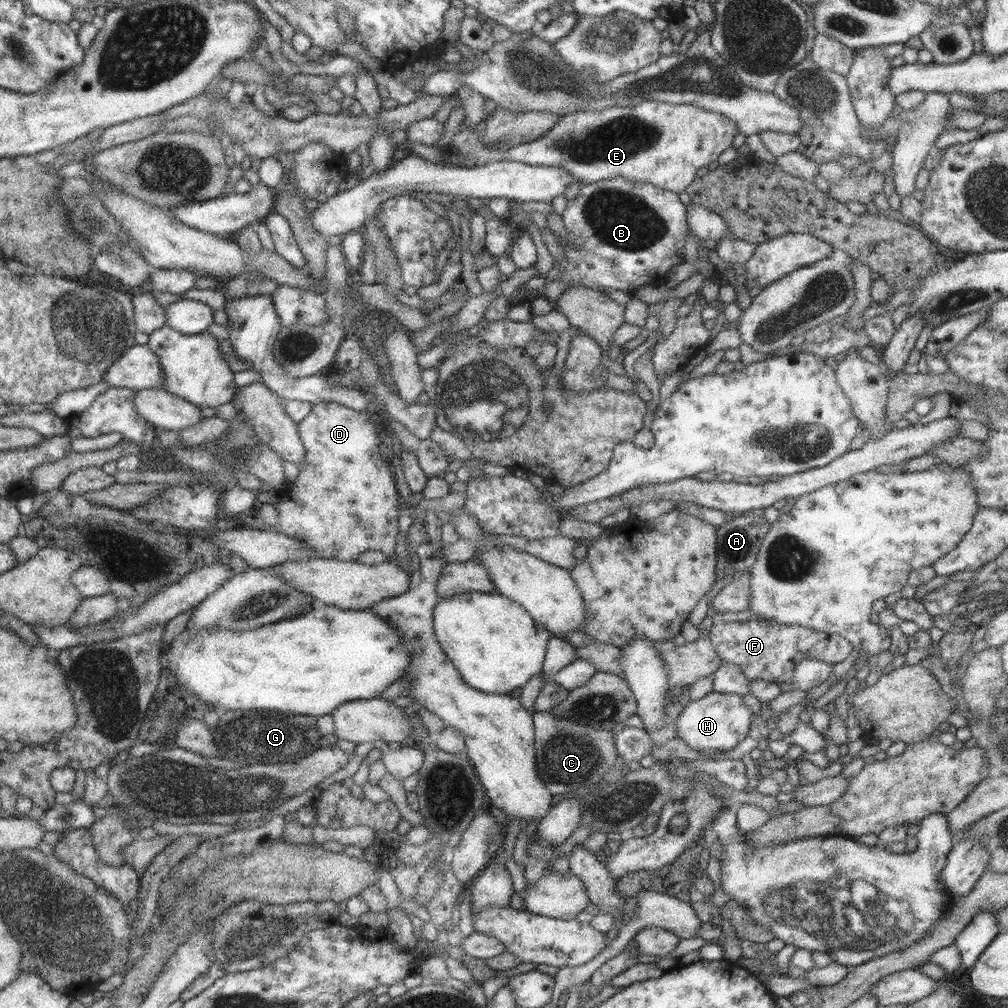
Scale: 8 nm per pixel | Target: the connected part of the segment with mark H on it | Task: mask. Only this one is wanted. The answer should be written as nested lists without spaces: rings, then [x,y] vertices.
[[[711,691],[699,700],[683,702],[683,710],[674,721],[676,736],[689,748],[712,758],[714,754],[733,749],[747,736],[751,718],[753,712],[745,706],[740,695]]]

